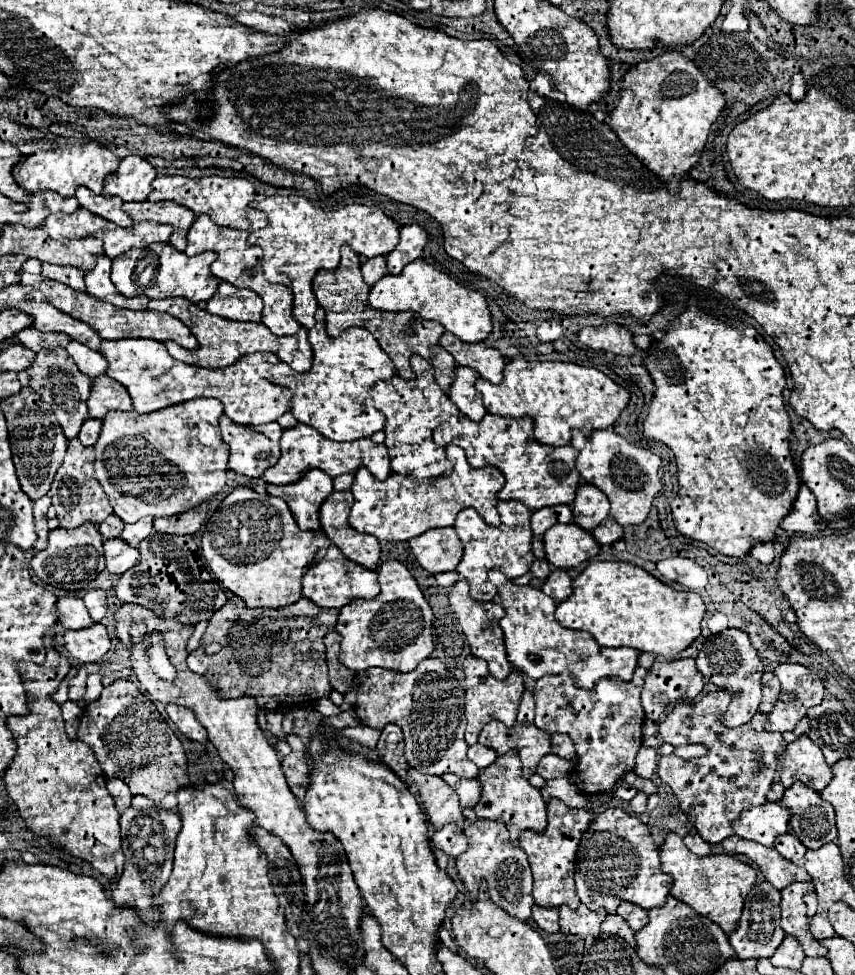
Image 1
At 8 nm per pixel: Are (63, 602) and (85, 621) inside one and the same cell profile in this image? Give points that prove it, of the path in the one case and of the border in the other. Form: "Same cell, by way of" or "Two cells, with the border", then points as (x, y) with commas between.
Same cell, by way of (71, 615)

